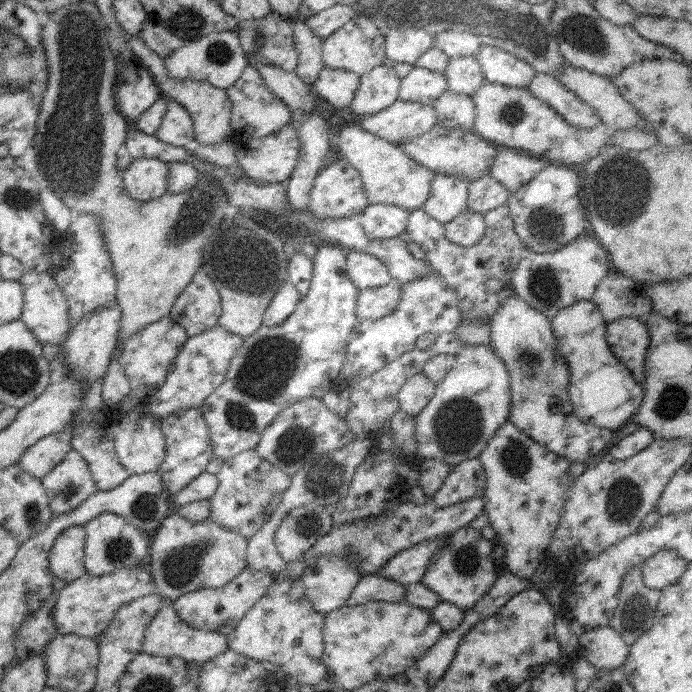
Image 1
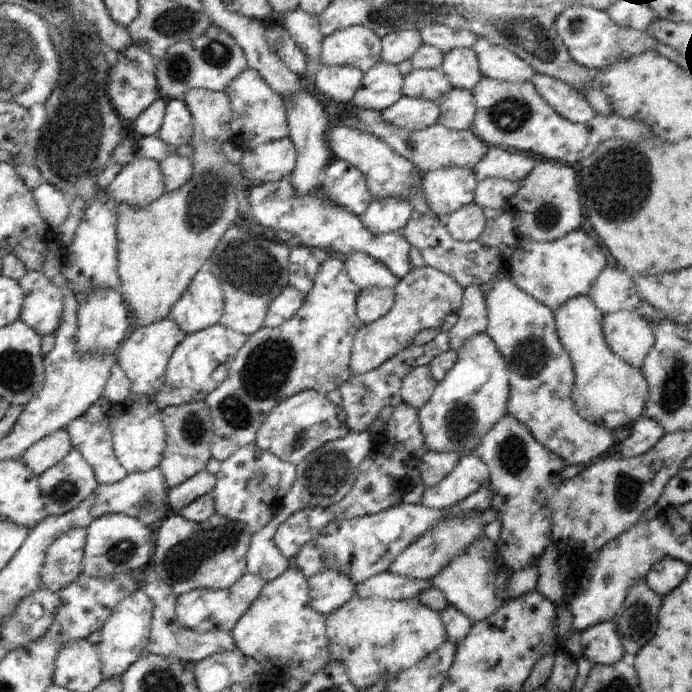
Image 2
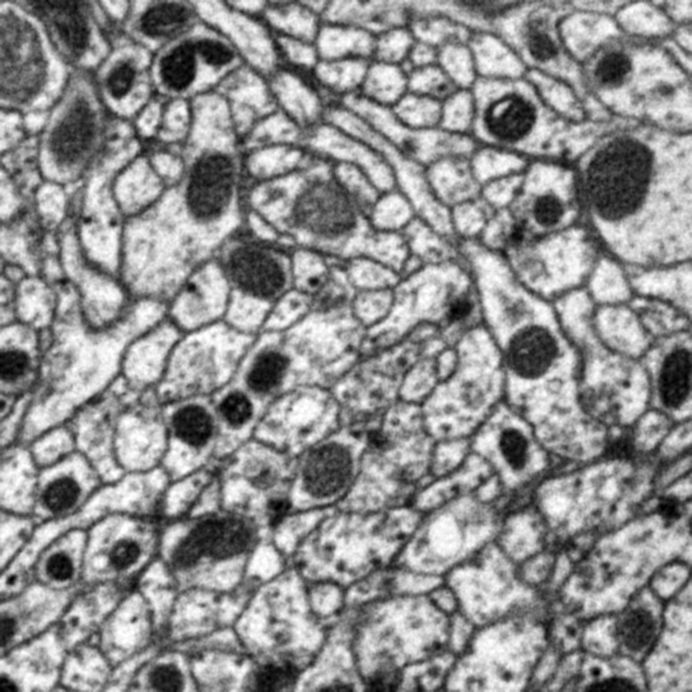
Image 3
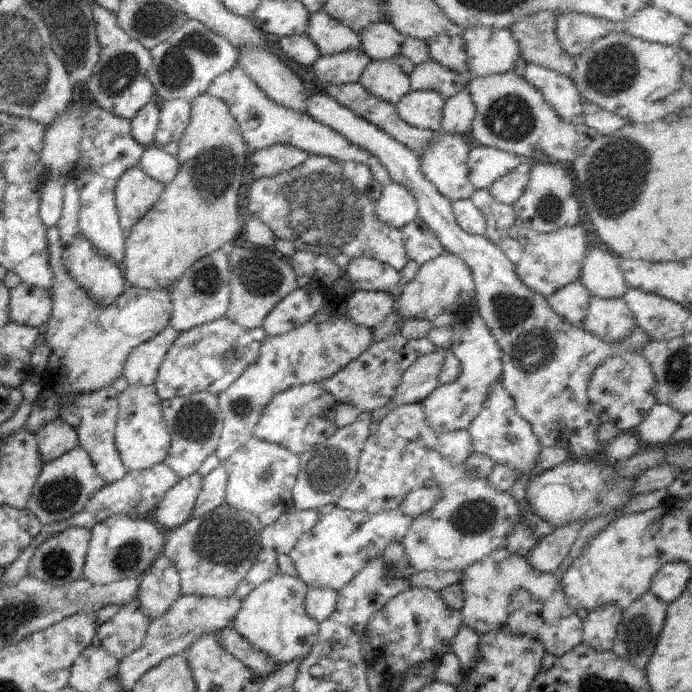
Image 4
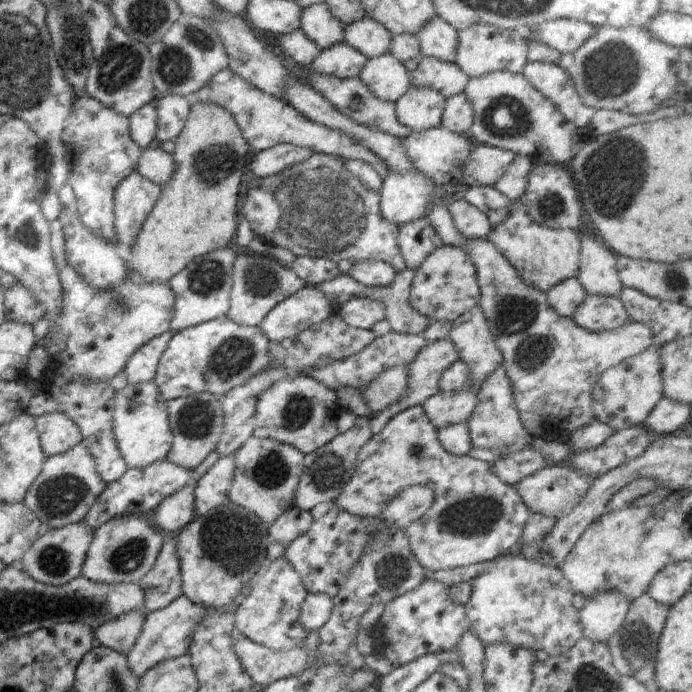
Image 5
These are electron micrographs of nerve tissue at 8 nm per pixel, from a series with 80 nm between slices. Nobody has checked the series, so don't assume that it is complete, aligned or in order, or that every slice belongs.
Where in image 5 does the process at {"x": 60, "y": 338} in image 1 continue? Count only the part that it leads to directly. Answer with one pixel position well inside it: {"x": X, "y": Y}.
{"x": 19, "y": 305}

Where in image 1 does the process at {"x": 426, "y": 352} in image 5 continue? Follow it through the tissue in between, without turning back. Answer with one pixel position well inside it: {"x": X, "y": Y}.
{"x": 415, "y": 396}

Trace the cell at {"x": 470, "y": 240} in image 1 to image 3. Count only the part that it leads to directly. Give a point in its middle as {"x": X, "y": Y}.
{"x": 469, "y": 220}

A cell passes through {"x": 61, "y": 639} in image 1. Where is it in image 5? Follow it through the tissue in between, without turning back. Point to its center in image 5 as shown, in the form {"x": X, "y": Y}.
{"x": 103, "y": 677}

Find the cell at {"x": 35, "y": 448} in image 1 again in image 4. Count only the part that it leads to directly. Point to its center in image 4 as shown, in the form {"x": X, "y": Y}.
{"x": 55, "y": 439}

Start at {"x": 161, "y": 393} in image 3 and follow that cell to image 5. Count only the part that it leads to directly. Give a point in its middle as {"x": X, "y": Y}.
{"x": 214, "y": 358}

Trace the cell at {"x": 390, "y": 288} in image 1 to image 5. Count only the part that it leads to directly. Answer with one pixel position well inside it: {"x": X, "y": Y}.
{"x": 361, "y": 313}

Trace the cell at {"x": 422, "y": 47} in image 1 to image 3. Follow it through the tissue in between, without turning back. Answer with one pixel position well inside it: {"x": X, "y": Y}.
{"x": 393, "y": 46}

